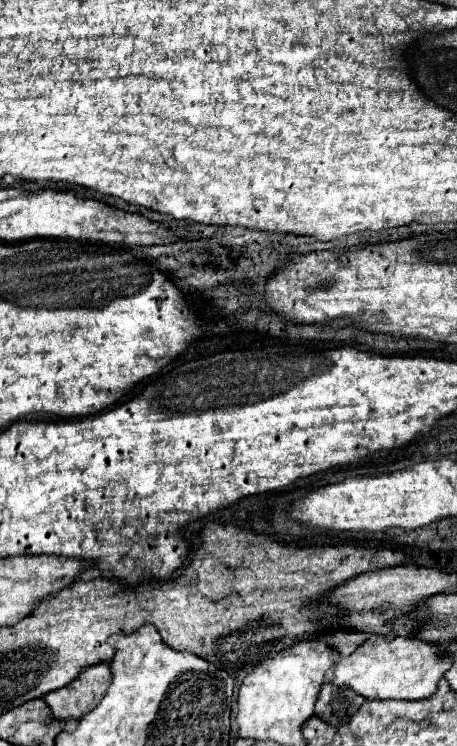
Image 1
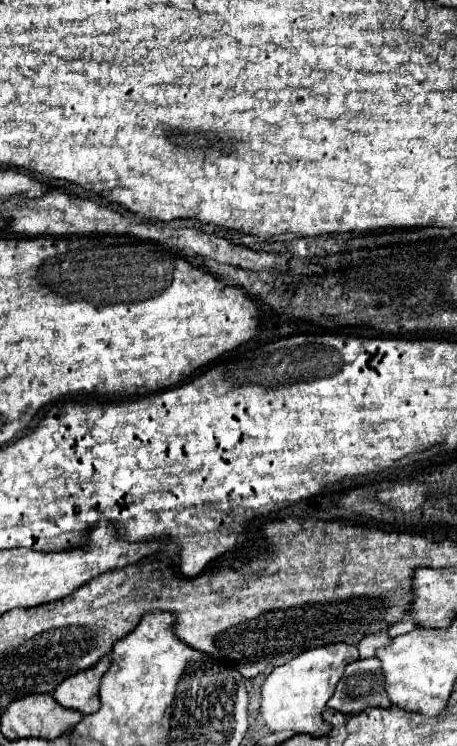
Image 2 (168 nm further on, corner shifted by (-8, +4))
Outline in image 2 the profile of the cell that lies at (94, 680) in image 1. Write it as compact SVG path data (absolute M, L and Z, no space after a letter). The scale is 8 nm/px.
M101 664L95 668L89 668L87 672L79 672L75 676L69 676L59 684L55 690L55 700L63 708L79 710L83 714L93 714L99 710L99 682L103 676Z

